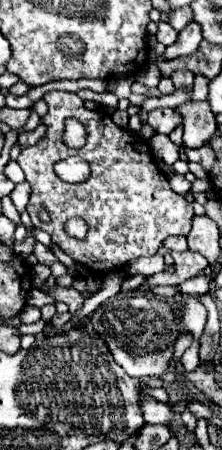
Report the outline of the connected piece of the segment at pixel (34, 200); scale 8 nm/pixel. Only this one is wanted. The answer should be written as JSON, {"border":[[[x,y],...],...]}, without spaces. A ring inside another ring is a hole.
{"border":[[[48,91],[44,93],[44,101],[48,103],[48,113],[42,121],[48,121],[48,139],[22,149],[18,155],[18,165],[32,187],[26,211],[30,213],[36,229],[46,231],[66,255],[96,273],[120,269],[138,257],[152,257],[166,237],[190,233],[194,215],[192,205],[170,189],[168,177],[156,169],[150,145],[140,135],[132,135],[128,129],[114,125],[108,113],[86,109],[84,101],[74,93]],[[68,117],[78,119],[86,127],[86,145],[80,149],[70,149],[62,139],[64,121]],[[70,155],[80,155],[88,161],[90,177],[86,181],[72,185],[54,173],[54,163]],[[40,209],[50,213],[48,223],[38,217]],[[70,217],[82,217],[86,221],[86,239],[70,237],[64,231]]]}

